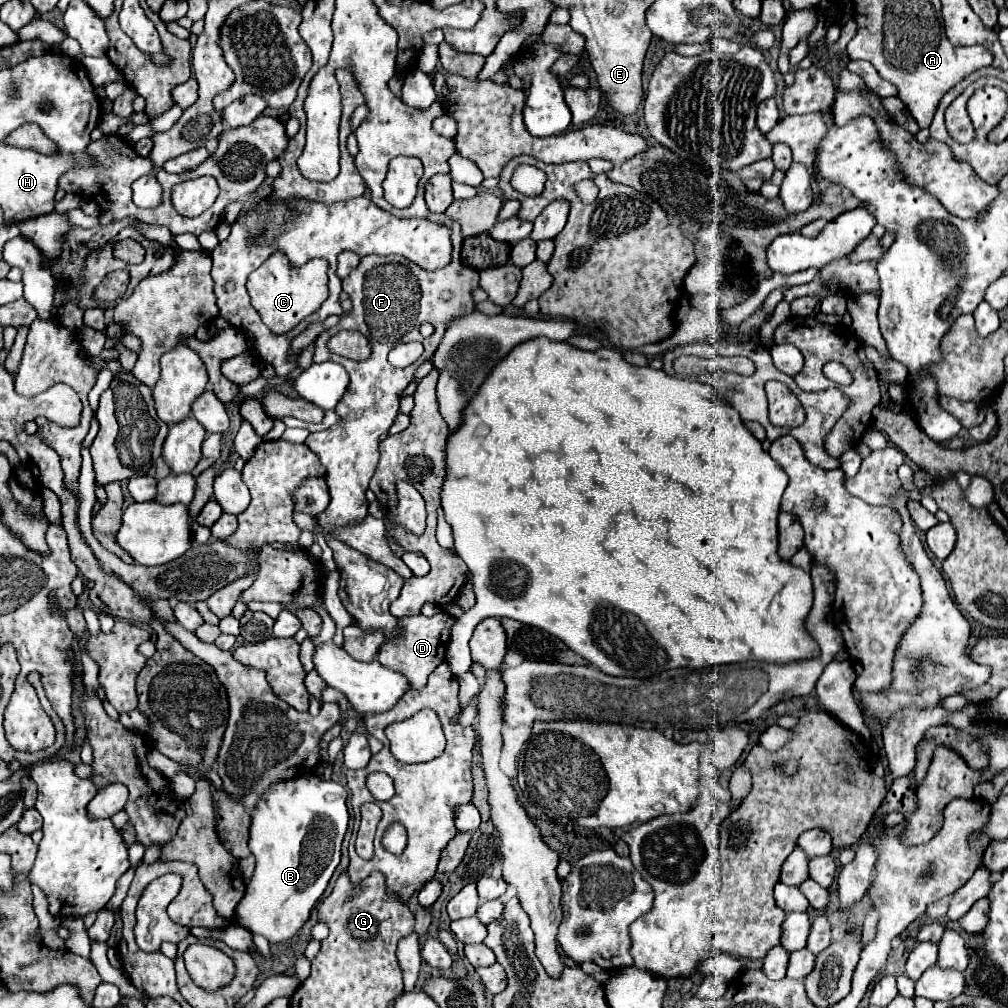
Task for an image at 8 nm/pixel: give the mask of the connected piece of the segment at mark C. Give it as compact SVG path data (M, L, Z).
M275 253L269 257L269 261L263 263L253 271L248 278L246 288L251 297L251 305L257 309L261 321L273 331L273 333L287 333L291 331L299 321L303 321L307 315L315 313L327 295L327 261L325 259L313 259L299 267L289 267L289 261Z

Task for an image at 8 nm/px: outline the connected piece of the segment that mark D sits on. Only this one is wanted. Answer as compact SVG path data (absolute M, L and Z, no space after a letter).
M439 611L433 617L425 617L425 615L415 615L415 617L403 617L399 619L401 627L403 627L403 635L399 641L385 641L379 649L377 659L381 661L381 665L385 665L387 669L397 669L399 673L405 673L405 677L409 677L409 689L423 689L427 685L427 677L429 673L445 661L445 651L447 651L447 643L451 637L451 627L457 619L447 615L445 611Z

